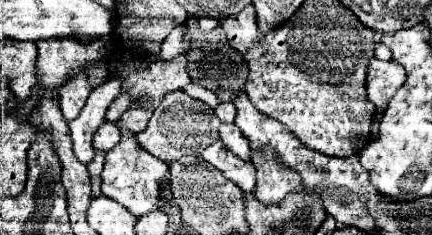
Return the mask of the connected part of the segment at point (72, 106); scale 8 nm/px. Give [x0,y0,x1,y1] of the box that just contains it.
[59,69,92,121]

